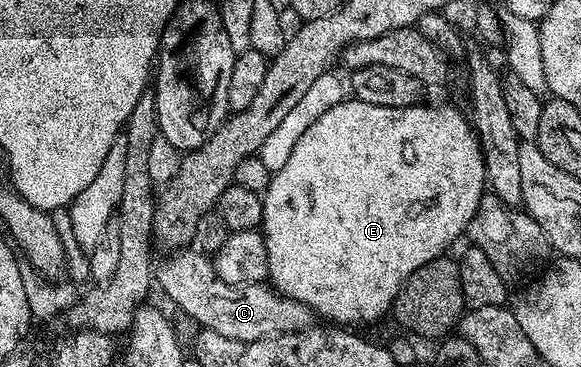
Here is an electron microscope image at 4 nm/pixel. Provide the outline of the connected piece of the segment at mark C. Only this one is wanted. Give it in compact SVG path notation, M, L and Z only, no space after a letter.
M177 250L155 268L155 284L169 295L173 304L178 304L197 326L215 330L235 338L241 344L250 344L263 338L282 336L292 332L302 332L315 324L315 313L311 306L295 302L295 298L283 296L268 283L232 284L223 282L213 269L212 259L198 250Z

